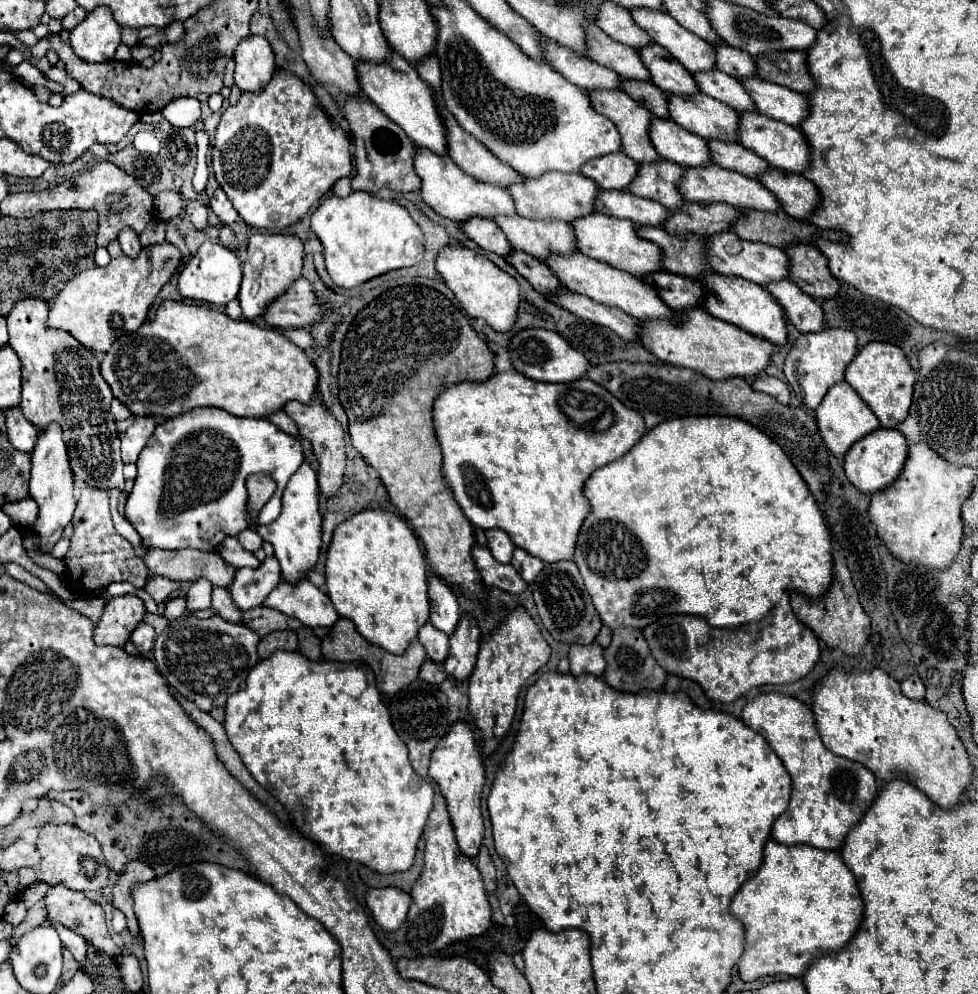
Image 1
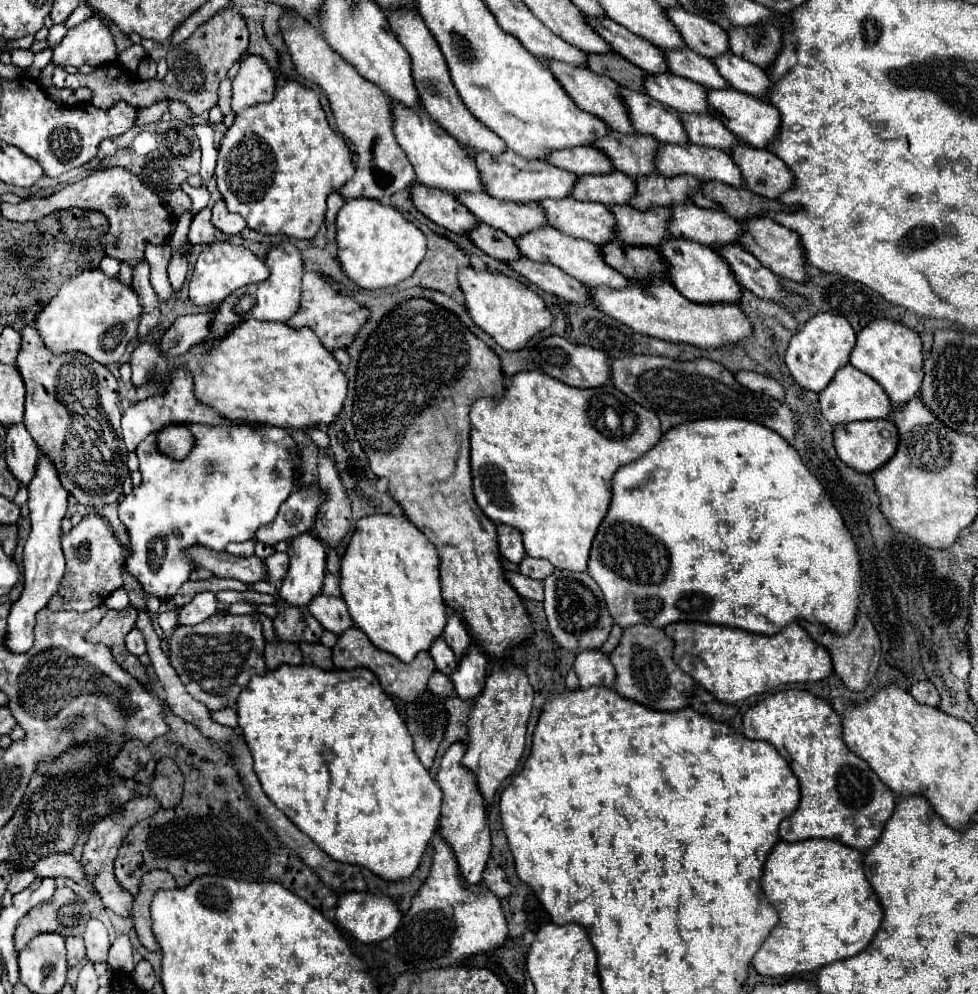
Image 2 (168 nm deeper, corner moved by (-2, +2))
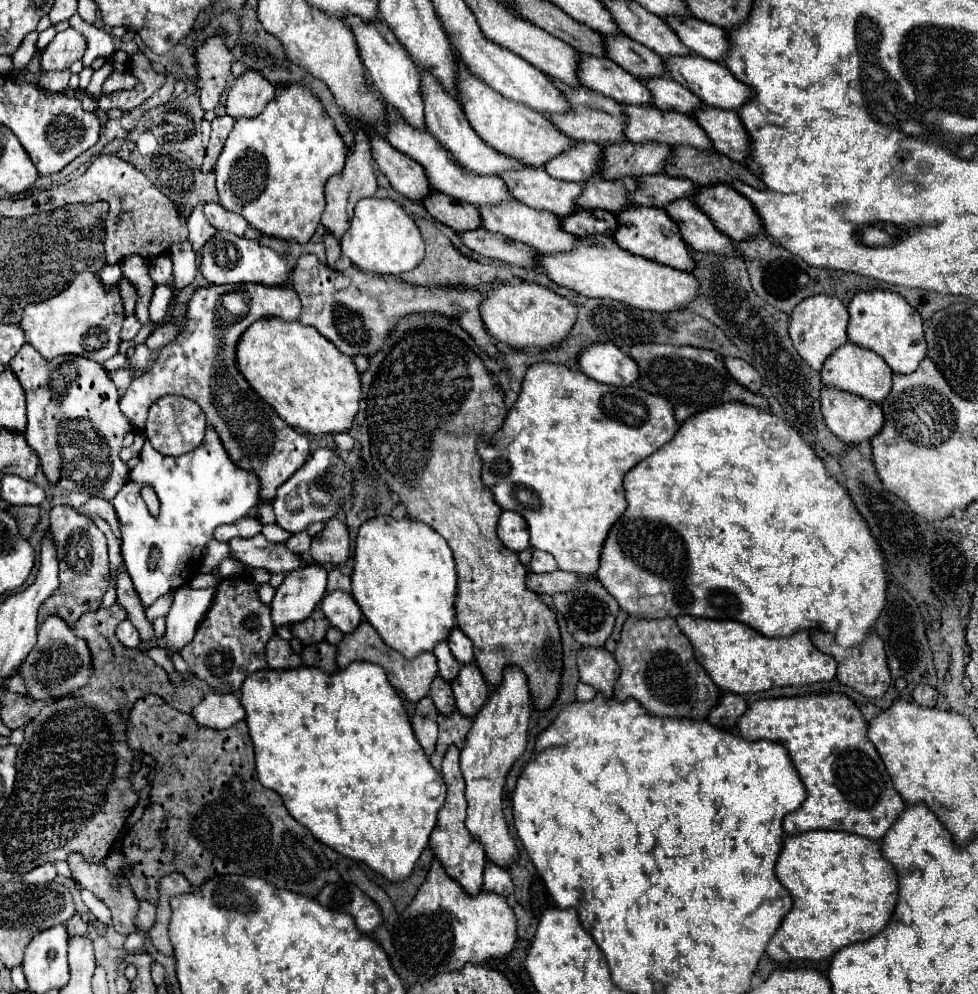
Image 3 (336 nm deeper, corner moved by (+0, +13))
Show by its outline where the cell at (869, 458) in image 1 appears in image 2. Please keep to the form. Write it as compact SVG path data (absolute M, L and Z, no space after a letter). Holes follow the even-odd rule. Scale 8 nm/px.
M888 419L886 421L856 421L856 423L840 425L834 429L834 445L836 445L838 457L848 467L854 467L854 471L858 473L872 475L884 463L888 463L890 457L894 457L898 449L898 427Z

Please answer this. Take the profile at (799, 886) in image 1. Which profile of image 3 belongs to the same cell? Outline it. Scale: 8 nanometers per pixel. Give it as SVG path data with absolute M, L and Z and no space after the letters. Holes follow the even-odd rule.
M812 830L786 838L776 876L794 898L792 910L766 948L776 962L832 958L840 948L876 936L898 900L898 876L882 856L880 844L842 830Z

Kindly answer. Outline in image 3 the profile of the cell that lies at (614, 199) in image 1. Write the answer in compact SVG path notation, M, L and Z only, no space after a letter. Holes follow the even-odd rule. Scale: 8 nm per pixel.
M576 142L576 148L570 148L568 152L564 152L564 156L556 156L556 160L548 160L544 168L550 176L558 180L586 182L598 174L600 154L602 154L600 144Z

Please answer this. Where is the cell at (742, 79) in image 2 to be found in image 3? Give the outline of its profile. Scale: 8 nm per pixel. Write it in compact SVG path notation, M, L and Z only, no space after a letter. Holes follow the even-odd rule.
M668 20L672 28L676 28L676 36L692 48L692 52L722 62L726 52L730 50L730 42L726 38L726 32L722 28L716 28L704 20Z

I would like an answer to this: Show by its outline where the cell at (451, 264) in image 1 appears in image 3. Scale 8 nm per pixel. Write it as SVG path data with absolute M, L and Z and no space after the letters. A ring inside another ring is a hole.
M498 284L498 288L488 288L484 292L488 292L488 296L480 306L482 320L490 334L512 350L552 350L564 342L576 322L576 306L568 298L558 296L540 284Z

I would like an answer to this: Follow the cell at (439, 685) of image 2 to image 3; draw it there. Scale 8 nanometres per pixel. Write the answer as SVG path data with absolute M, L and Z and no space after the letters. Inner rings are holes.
M440 676L432 682L432 688L430 688L430 696L438 708L438 712L442 716L450 716L456 706L454 706L454 694L452 694L452 688L448 682L444 682Z

